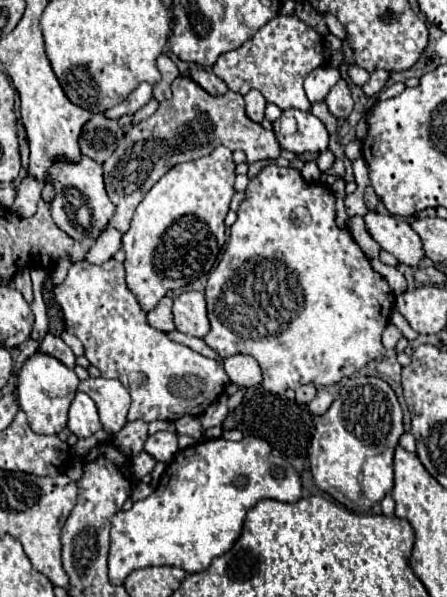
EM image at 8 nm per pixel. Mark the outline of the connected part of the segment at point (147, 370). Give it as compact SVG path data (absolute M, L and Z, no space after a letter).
M109 259L103 265L91 265L87 261L71 265L65 281L55 287L55 303L63 311L67 331L81 339L81 343L85 345L85 357L101 371L101 377L117 377L125 389L129 387L133 399L127 415L129 421L141 419L145 423L157 420L174 422L186 414L199 417L223 393L225 385L229 383L223 363L203 357L201 353L189 349L183 343L171 341L165 333L155 331L147 325L145 313L139 307L137 297L127 289L125 267L115 259Z

